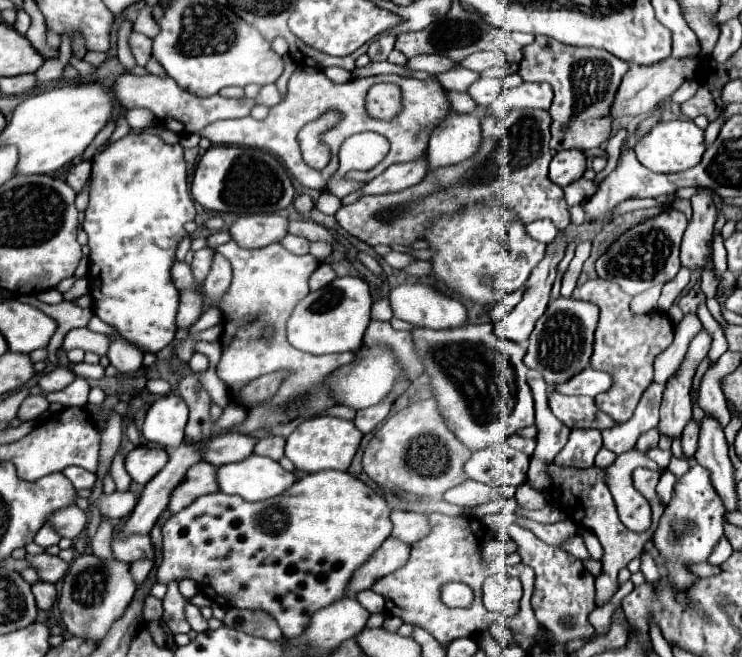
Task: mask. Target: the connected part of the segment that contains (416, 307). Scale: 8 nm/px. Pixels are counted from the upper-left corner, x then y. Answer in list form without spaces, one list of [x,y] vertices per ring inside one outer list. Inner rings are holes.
[[[404,283],[390,291],[394,317],[424,329],[450,329],[466,323],[464,305],[422,283]]]

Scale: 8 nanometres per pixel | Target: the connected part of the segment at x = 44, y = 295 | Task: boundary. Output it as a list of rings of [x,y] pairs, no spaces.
[[[48,289],[48,291],[42,291],[36,295],[40,301],[44,303],[50,303],[50,305],[56,305],[56,303],[62,303],[64,301],[64,295],[58,291],[58,289]]]

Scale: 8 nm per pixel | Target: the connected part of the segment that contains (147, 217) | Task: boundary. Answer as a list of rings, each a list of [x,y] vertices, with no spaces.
[[[144,131],[140,135],[126,135],[106,147],[92,159],[90,203],[84,215],[84,231],[88,235],[90,263],[88,263],[88,291],[92,297],[92,311],[114,325],[122,337],[141,350],[156,354],[176,337],[176,313],[180,295],[172,283],[170,269],[176,261],[178,243],[190,233],[184,229],[188,221],[196,219],[194,199],[190,197],[186,181],[186,163],[180,145],[168,145],[158,135]]]

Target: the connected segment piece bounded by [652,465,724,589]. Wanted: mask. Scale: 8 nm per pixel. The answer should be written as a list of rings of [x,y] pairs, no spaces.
[[[692,465],[690,471],[674,485],[674,497],[668,503],[660,525],[652,537],[658,553],[668,561],[668,577],[678,589],[684,589],[696,581],[696,577],[684,569],[684,563],[706,561],[716,541],[724,535],[722,515],[724,501],[712,485],[710,471],[702,469],[700,465]]]

